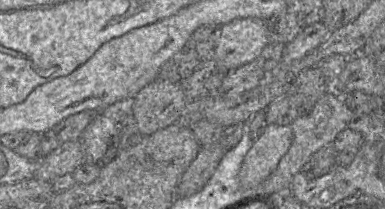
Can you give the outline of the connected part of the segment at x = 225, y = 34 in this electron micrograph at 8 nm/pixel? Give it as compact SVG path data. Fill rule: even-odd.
M237 18L218 27L213 62L230 70L256 60L269 43L266 20Z

